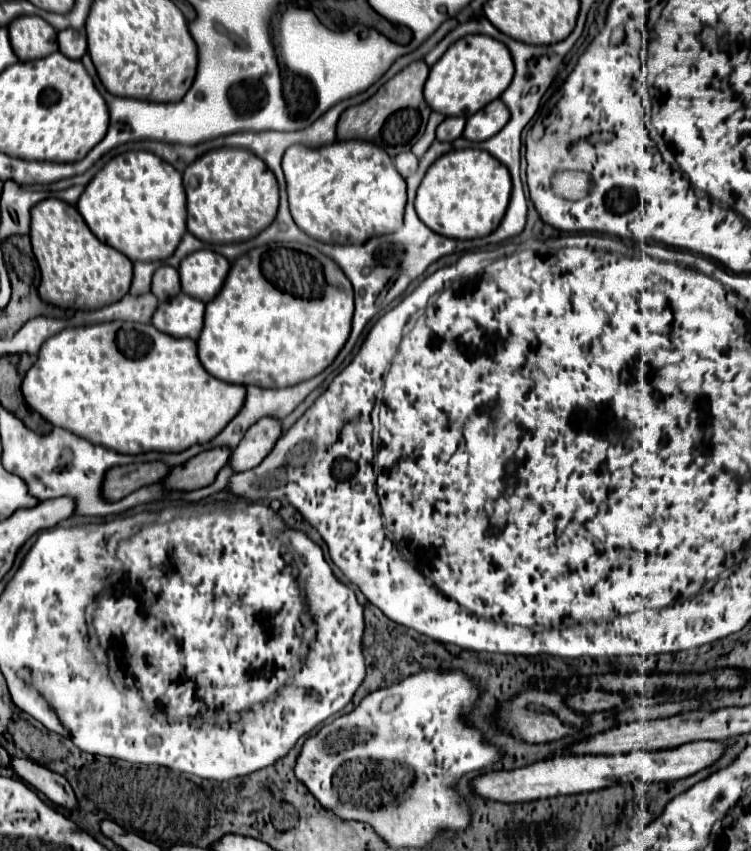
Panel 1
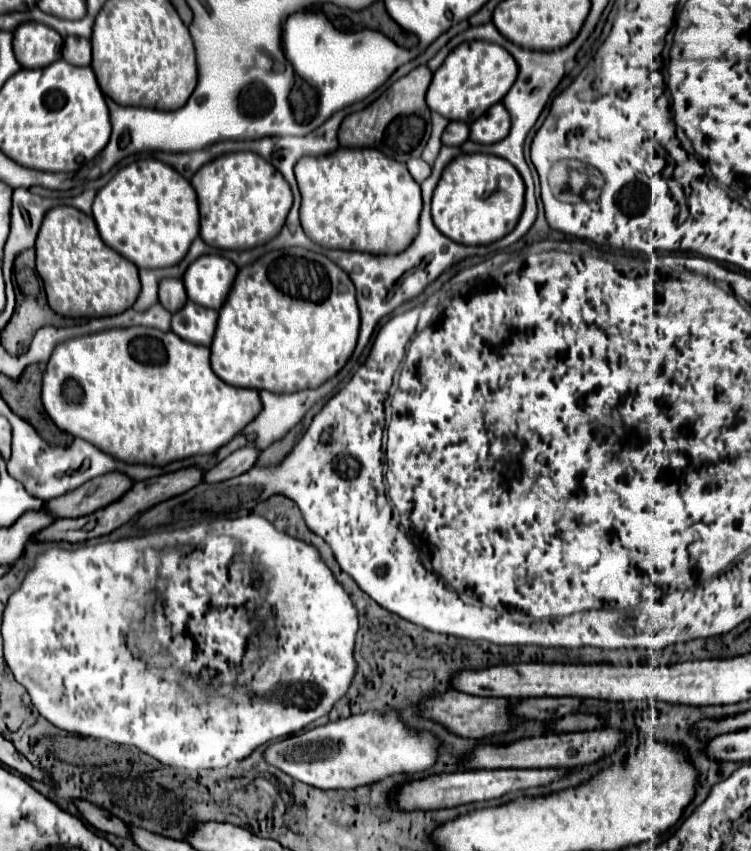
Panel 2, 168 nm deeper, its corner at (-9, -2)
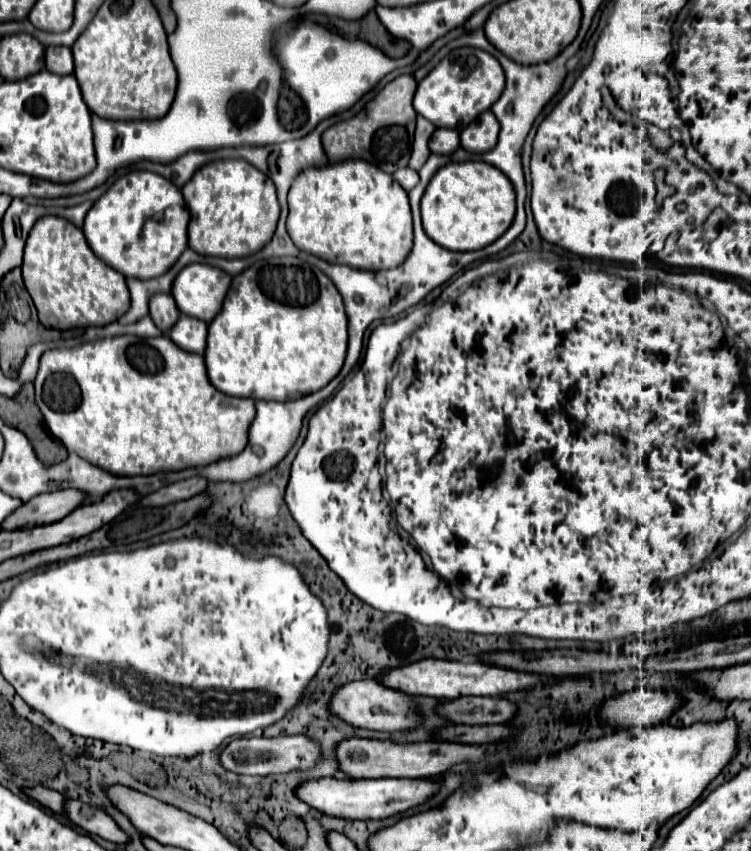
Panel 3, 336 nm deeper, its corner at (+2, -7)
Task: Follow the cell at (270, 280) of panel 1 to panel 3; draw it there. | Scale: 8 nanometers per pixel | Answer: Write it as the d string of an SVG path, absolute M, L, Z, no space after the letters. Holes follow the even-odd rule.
M271 257L233 277L221 315L209 323L205 365L209 381L225 395L287 401L323 389L341 371L345 351L347 315L331 279L299 257Z

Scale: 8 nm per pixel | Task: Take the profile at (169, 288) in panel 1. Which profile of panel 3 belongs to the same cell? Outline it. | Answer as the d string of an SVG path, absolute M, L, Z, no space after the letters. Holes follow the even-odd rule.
M155 293L151 299L149 299L149 315L153 319L153 323L163 331L167 333L177 317L179 317L179 309L173 301L173 297L169 293Z

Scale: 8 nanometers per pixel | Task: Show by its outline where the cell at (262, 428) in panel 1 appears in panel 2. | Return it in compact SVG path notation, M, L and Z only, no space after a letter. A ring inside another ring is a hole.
M240 448L234 454L230 454L228 458L224 458L220 464L216 464L212 470L204 472L202 482L214 484L214 482L222 482L222 480L240 476L242 472L248 472L254 466L258 454L260 452L256 448Z

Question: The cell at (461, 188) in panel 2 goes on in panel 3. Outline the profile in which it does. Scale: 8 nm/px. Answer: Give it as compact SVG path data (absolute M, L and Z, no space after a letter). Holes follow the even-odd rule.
M483 161L447 163L433 175L429 189L425 189L425 195L421 199L421 217L423 217L425 233L437 245L443 245L445 249L451 251L477 251L497 241L497 237L501 237L501 233L509 229L515 217L515 189L511 181L497 167L485 165Z

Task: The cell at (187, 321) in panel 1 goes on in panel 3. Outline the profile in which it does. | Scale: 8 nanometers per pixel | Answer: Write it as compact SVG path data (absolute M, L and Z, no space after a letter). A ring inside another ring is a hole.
M181 313L181 317L173 325L173 329L169 329L167 335L177 347L181 347L185 351L191 351L191 353L203 355L205 337L207 337L207 323Z

